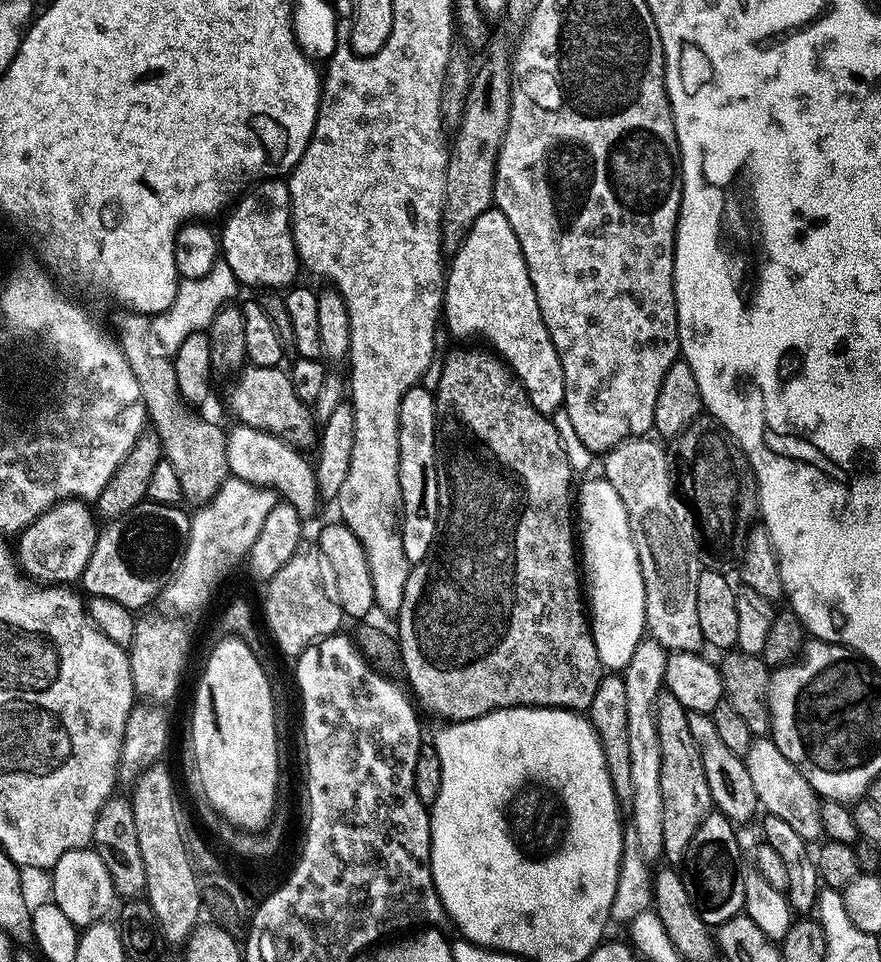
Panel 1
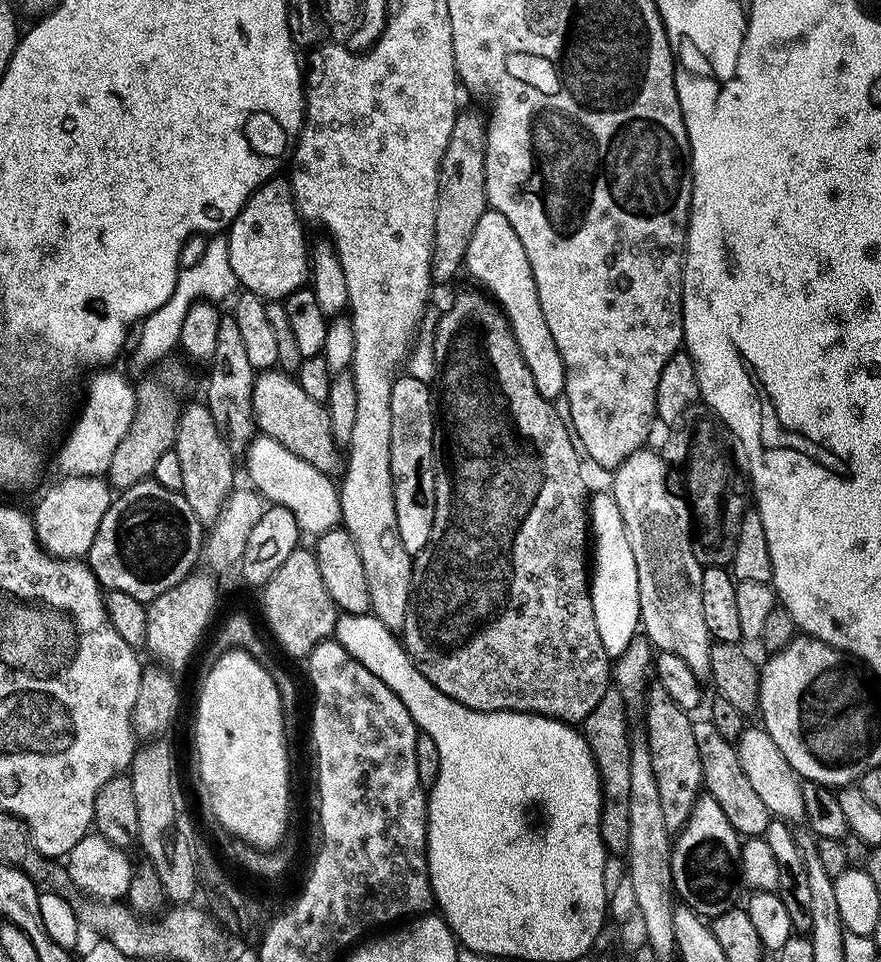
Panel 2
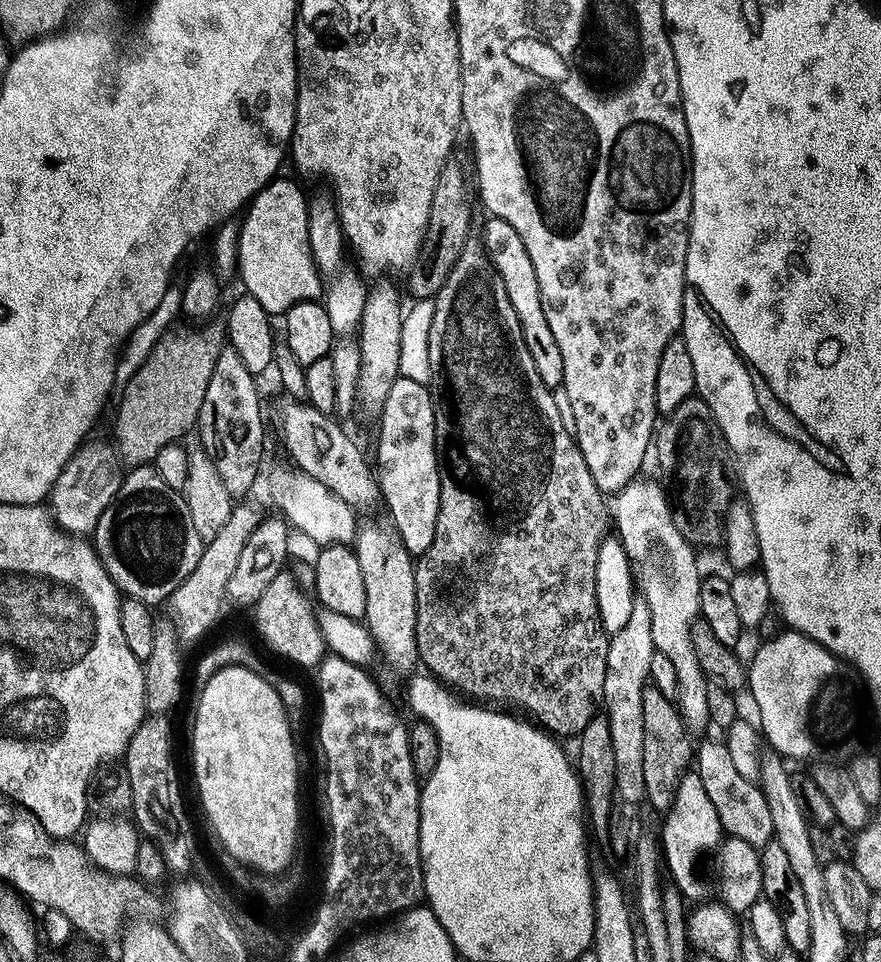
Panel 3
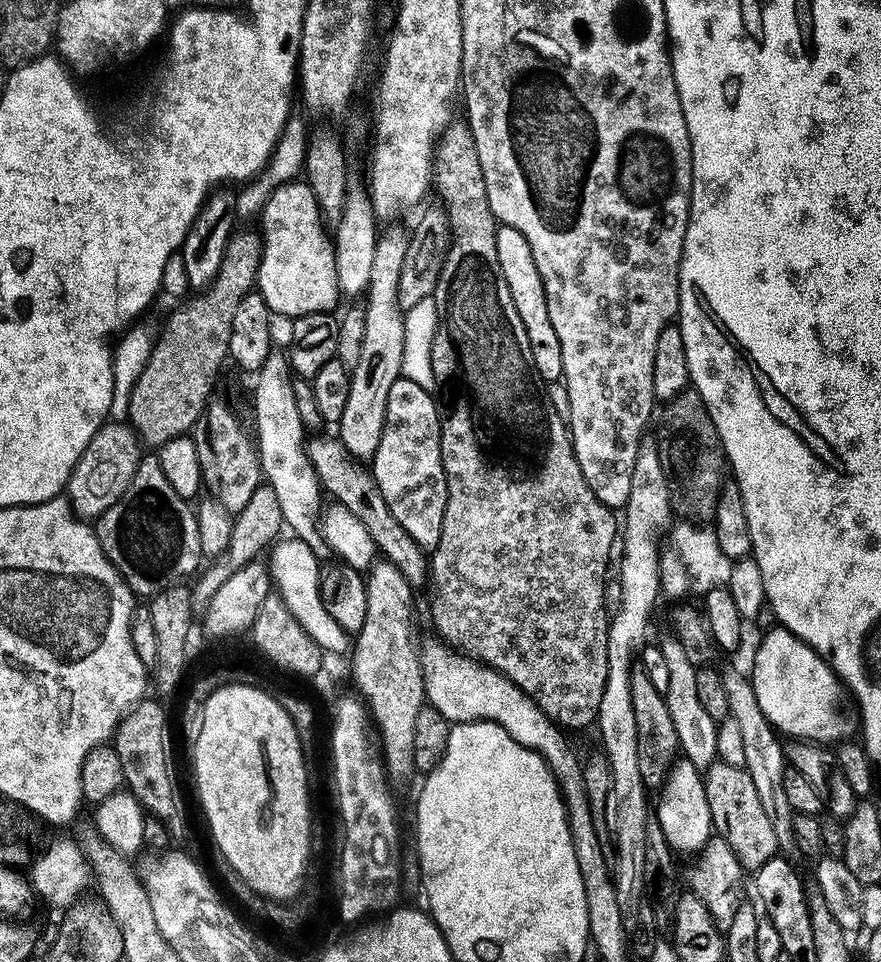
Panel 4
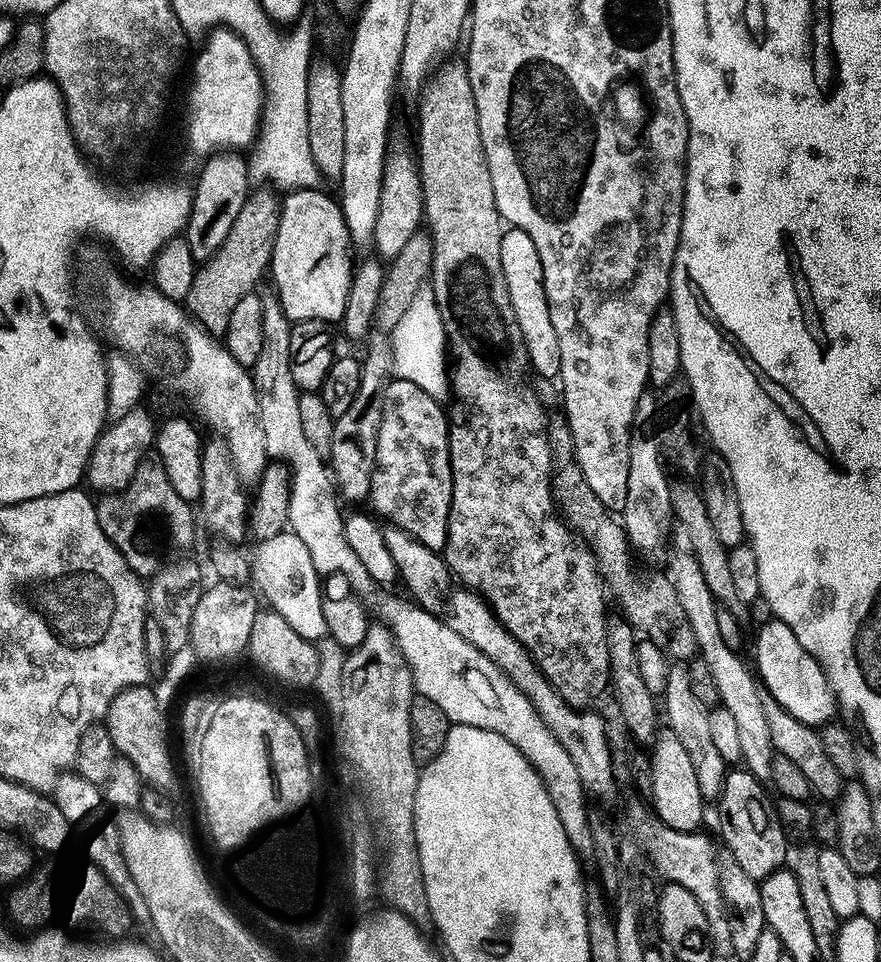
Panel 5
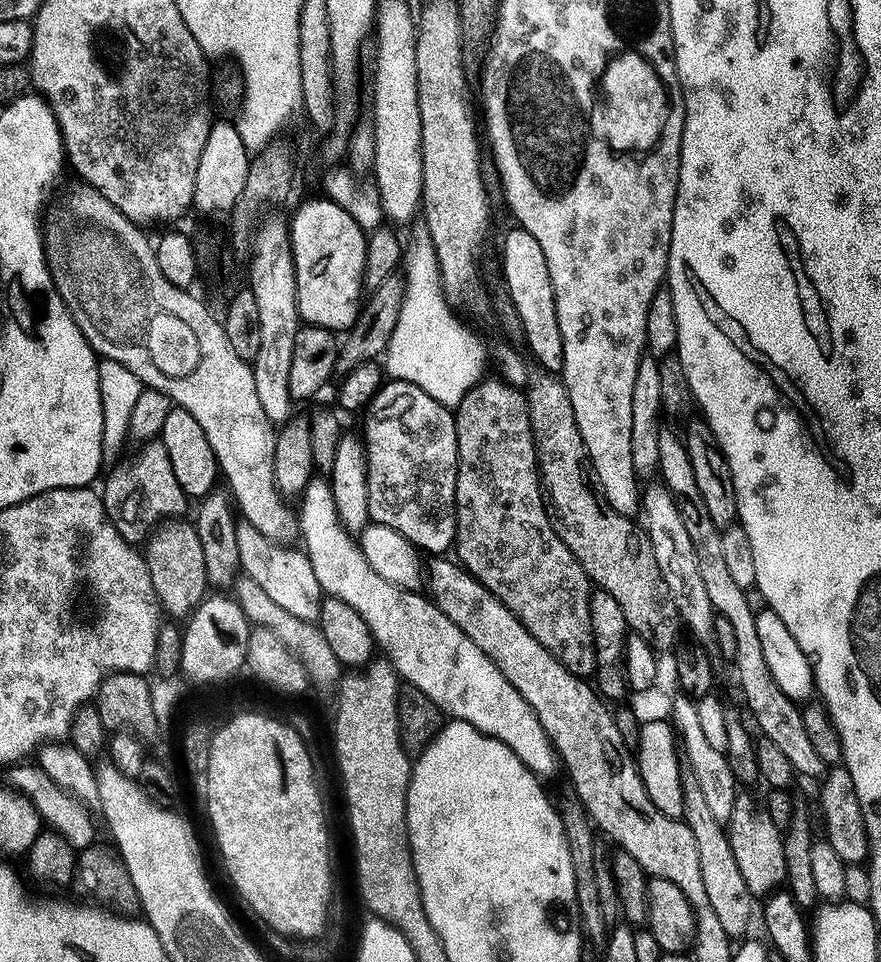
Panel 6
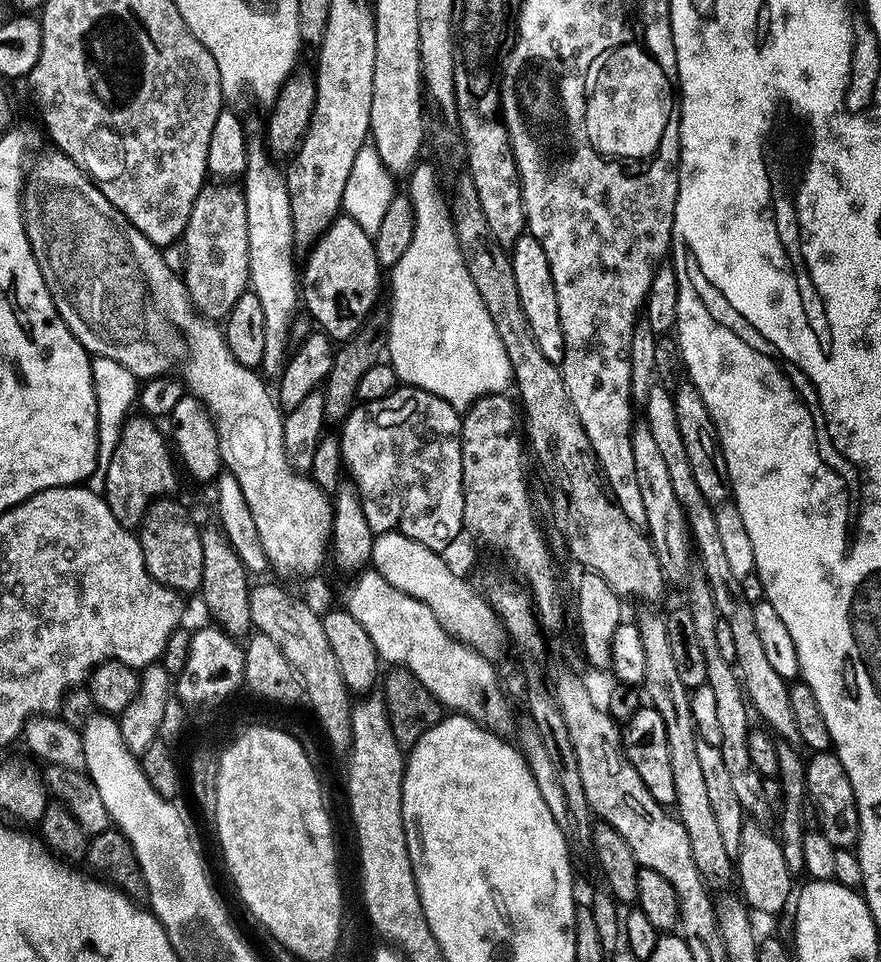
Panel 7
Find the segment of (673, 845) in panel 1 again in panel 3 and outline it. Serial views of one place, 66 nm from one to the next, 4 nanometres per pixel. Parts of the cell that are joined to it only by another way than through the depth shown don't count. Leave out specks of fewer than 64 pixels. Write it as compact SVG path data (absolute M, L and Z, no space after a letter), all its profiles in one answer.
M648 682L642 690L642 717L644 737L642 769L645 797L647 803L652 803L660 814L666 814L672 808L680 780L693 763L694 740L684 724L684 719L680 717L679 707L651 682Z

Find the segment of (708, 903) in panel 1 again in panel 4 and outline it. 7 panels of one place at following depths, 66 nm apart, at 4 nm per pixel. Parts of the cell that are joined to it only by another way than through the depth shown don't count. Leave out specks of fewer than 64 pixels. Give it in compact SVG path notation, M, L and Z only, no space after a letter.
M678 758L672 763L672 767L668 769L668 776L664 779L663 788L659 789L658 796L660 801L655 801L654 813L661 823L662 831L666 836L666 842L676 854L681 852L692 852L691 854L699 853L701 848L705 848L708 841L714 835L712 819L710 818L710 802L706 798L706 786L704 785L704 777L701 769L694 766L694 762Z

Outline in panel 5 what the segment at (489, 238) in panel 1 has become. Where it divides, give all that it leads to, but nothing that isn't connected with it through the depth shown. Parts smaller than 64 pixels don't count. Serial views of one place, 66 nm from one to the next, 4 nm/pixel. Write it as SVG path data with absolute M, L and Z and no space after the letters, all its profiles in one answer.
M509 227L502 238L502 274L506 278L506 291L510 293L510 306L514 306L514 318L518 318L518 330L522 330L522 342L526 346L531 371L544 380L555 381L560 375L562 354L558 350L558 334L550 319L550 306L546 298L546 286L542 274L542 258L538 258L538 249L526 230Z

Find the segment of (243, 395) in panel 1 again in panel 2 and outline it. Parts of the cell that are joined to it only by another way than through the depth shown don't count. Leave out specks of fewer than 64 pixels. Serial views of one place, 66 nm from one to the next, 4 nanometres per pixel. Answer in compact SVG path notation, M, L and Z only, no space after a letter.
M279 370L261 371L252 388L251 406L257 429L263 435L281 442L291 453L310 462L326 475L333 475L341 469L342 454L333 438L327 407L307 397L306 390L302 389L295 377Z

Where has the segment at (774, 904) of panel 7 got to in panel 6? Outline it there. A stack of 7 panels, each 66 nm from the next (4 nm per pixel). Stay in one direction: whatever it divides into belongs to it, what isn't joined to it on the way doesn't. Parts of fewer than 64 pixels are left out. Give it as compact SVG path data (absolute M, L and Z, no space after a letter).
M741 791L734 802L734 810L730 810L730 818L726 825L730 850L734 850L734 859L738 861L738 870L746 887L754 898L767 898L777 891L786 881L786 850L784 849L784 832L774 826L773 819L765 805L755 800L750 793Z

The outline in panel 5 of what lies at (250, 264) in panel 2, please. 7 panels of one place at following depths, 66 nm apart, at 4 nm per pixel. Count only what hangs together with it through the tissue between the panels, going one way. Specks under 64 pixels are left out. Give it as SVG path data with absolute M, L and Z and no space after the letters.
M319 187L297 188L283 197L280 206L270 280L272 276L280 308L292 322L308 319L343 321L352 286L354 243L343 210L333 197L331 200L320 191Z

